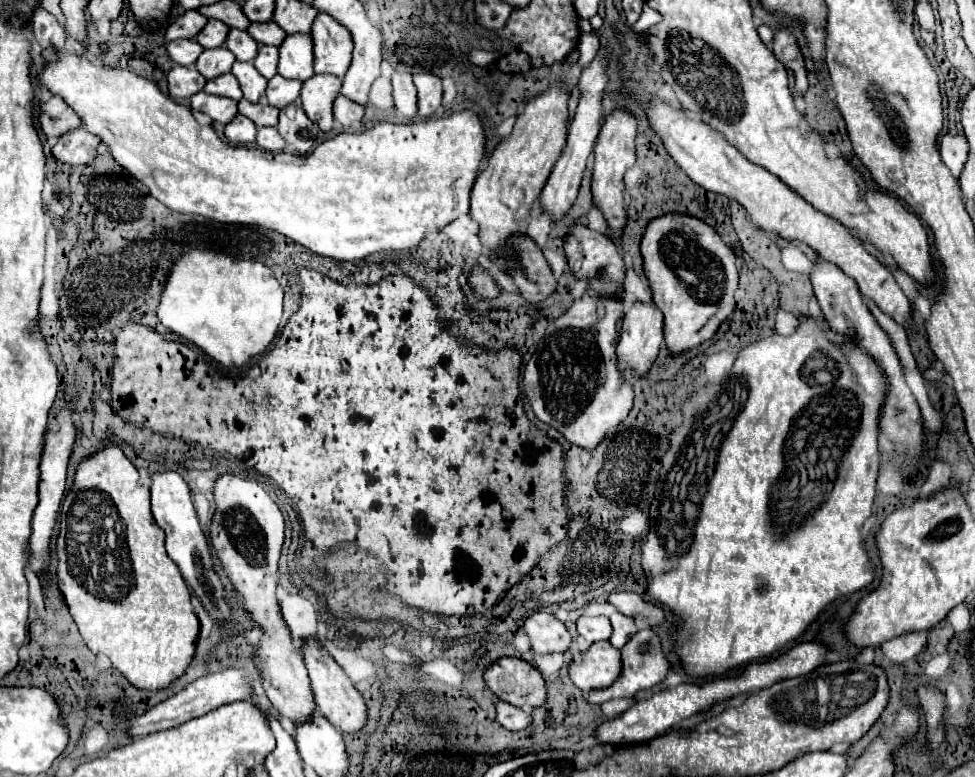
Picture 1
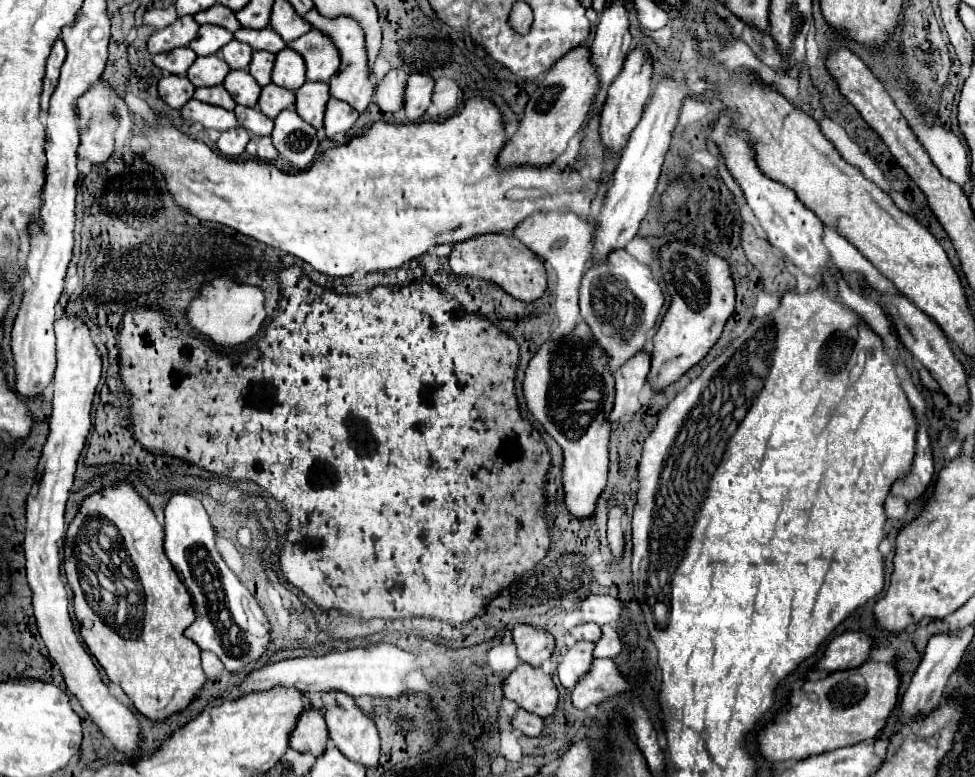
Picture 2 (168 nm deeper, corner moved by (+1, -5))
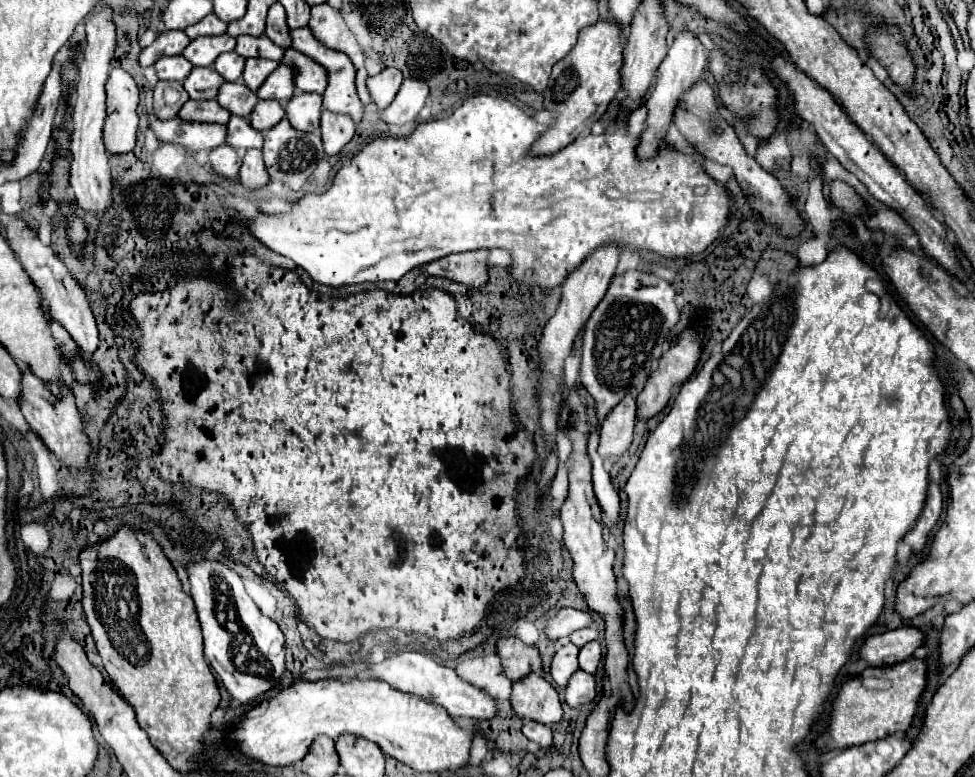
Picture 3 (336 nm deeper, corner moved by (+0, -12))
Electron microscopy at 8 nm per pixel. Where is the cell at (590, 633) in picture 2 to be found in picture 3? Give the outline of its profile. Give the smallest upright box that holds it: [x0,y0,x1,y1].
[569,627,597,647]

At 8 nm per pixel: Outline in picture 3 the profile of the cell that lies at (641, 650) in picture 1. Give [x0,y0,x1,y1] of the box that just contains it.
[565,671,595,707]

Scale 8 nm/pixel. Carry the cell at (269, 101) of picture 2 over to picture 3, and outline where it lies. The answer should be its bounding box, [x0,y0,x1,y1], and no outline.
[249,101,285,131]

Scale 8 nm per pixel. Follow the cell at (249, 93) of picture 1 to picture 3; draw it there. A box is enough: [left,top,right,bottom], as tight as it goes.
[217,81,257,117]

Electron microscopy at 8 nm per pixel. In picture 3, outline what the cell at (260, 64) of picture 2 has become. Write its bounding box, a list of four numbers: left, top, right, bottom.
[241,59,279,91]

